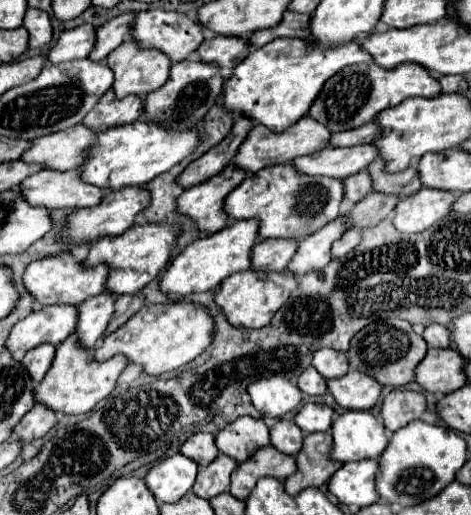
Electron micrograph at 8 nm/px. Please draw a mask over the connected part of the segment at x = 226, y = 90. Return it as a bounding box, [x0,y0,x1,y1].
[221,39,371,133]

